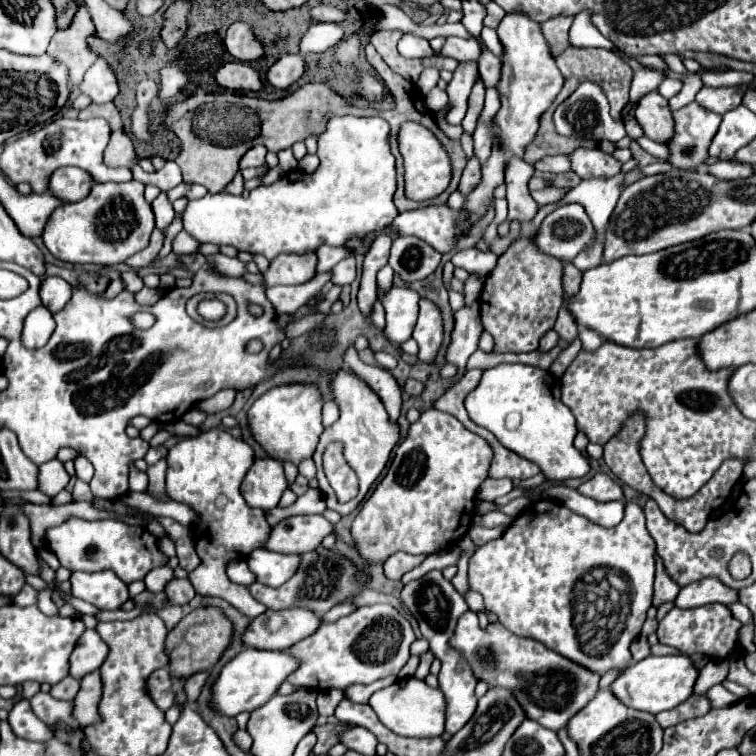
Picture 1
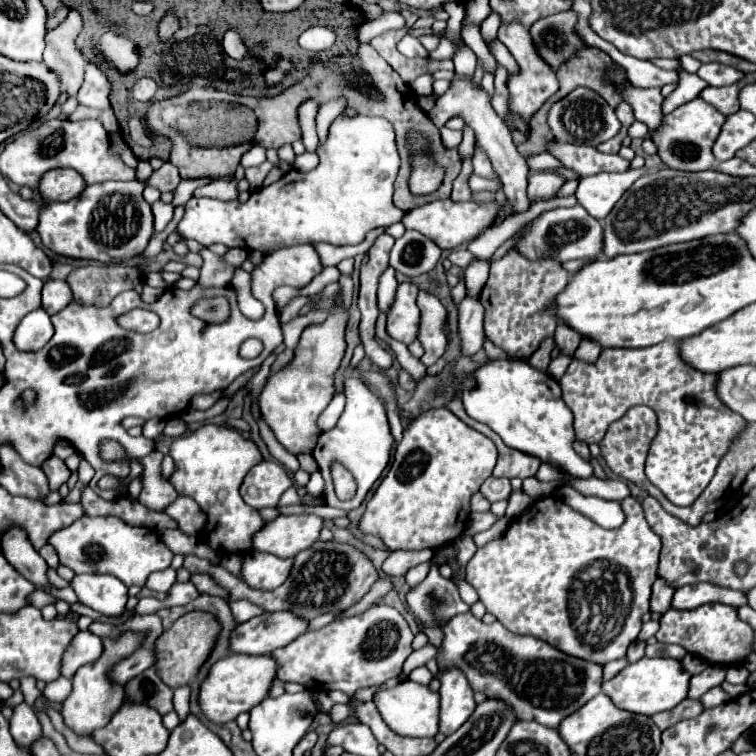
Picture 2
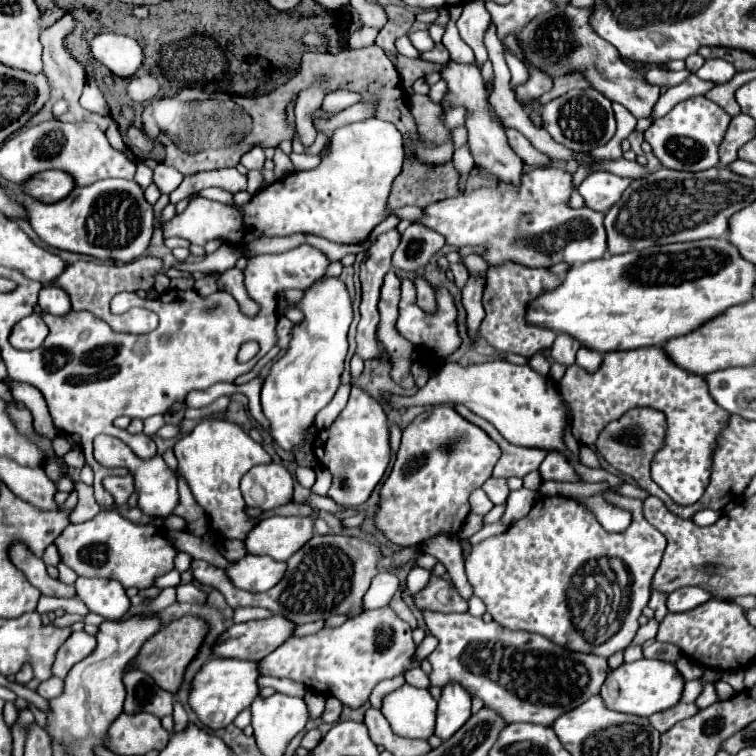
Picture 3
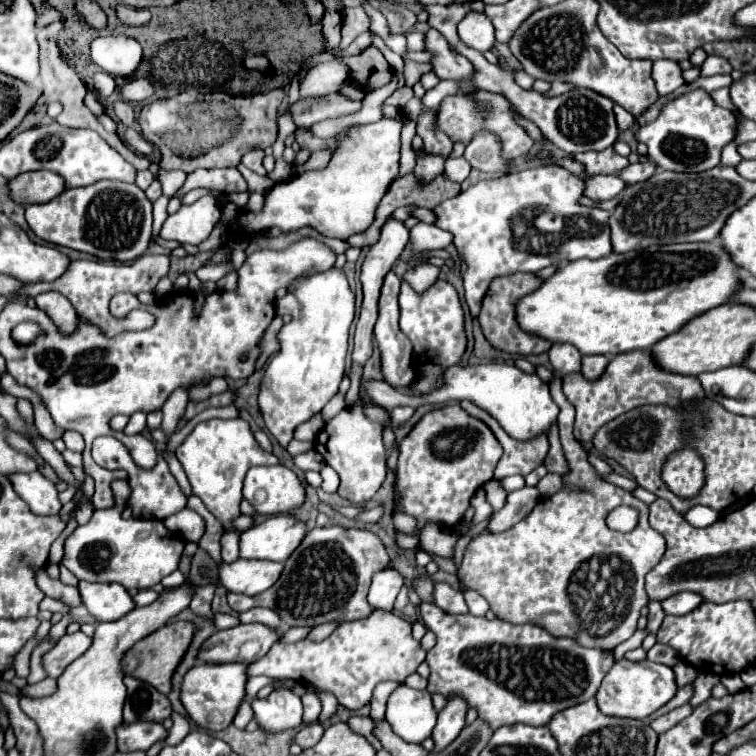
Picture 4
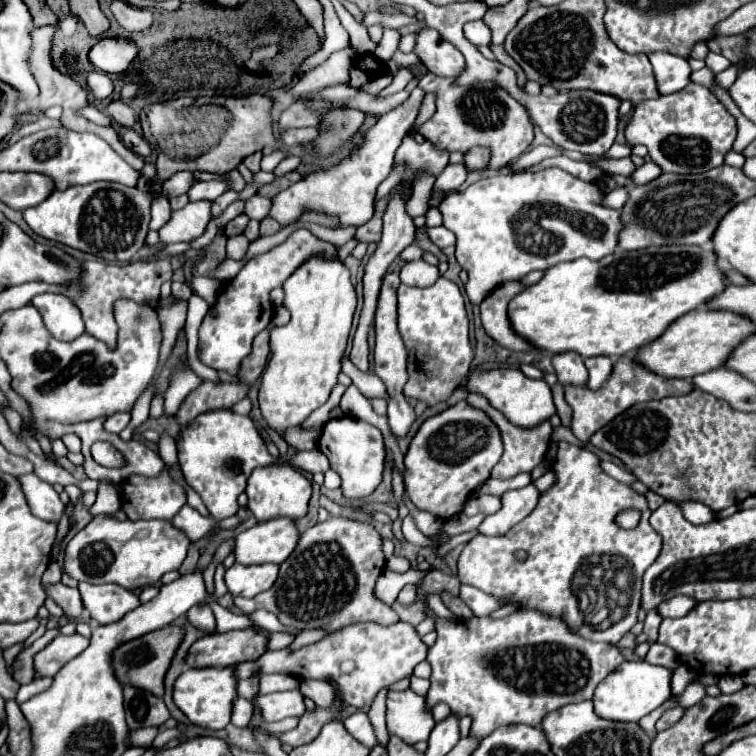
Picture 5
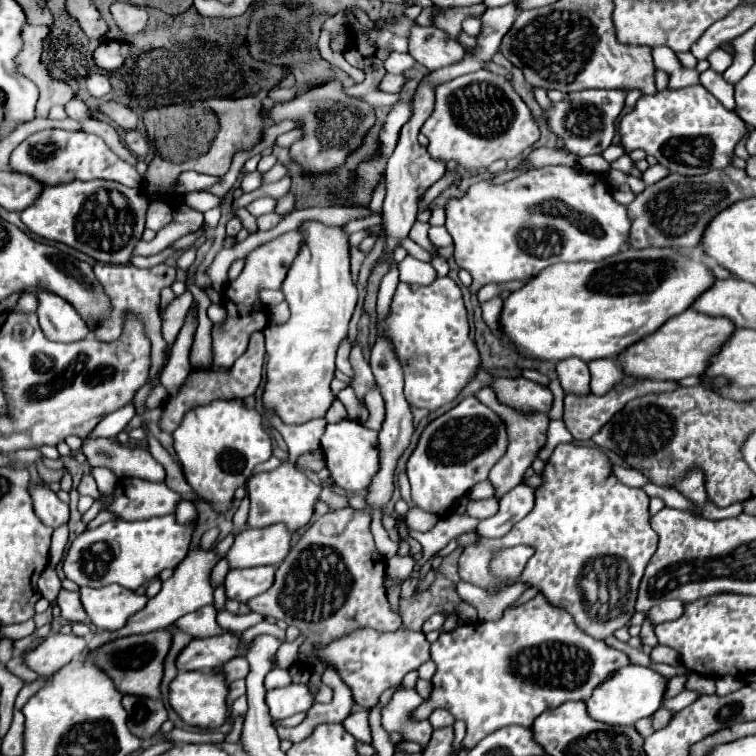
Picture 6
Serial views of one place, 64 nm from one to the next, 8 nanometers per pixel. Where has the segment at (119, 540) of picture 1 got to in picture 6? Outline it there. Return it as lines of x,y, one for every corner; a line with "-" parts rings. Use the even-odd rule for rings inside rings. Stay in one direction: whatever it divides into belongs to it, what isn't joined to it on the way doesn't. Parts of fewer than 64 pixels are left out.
174,514
150,518
142,522
112,520
90,532
80,534
66,552
64,574
78,586
104,588
108,584
120,584
128,590
156,578
164,568
174,568
190,546
194,524
178,524

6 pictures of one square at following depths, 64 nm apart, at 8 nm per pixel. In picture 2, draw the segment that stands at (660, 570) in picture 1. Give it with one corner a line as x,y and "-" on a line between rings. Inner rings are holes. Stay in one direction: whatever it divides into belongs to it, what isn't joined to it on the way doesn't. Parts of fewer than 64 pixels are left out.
656,580
652,586
652,598
650,598
650,610
664,614
670,610
670,600
672,600
674,588
670,588
664,580

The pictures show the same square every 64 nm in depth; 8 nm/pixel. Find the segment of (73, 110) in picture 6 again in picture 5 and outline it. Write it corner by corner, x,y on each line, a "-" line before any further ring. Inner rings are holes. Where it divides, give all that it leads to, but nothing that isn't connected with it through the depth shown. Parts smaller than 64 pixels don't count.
91,105
79,110
79,114
102,126
111,126
111,120

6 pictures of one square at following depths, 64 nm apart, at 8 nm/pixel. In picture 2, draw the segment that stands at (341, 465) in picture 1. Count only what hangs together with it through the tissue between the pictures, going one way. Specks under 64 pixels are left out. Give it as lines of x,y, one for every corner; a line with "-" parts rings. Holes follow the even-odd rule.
332,464
332,478
334,478
334,488
340,500
348,500
354,496
356,484
352,474
346,468
342,468
340,464

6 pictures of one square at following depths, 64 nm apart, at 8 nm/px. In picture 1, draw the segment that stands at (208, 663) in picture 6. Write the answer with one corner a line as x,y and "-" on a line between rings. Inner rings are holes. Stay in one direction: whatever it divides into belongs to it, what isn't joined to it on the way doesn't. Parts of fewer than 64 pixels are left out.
286,608
278,612
266,610
248,624
248,628
242,634
242,644
246,648
256,648
256,650
286,650
288,646
310,636
318,626
320,626
320,618
304,608

